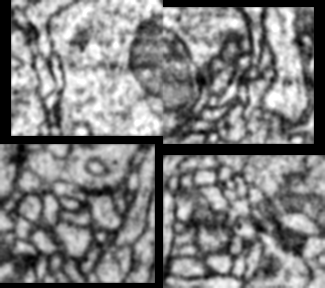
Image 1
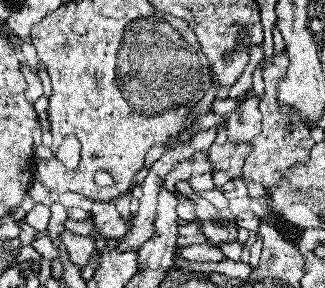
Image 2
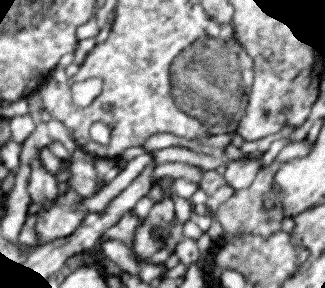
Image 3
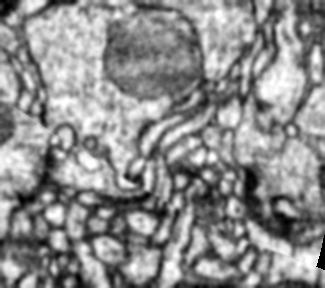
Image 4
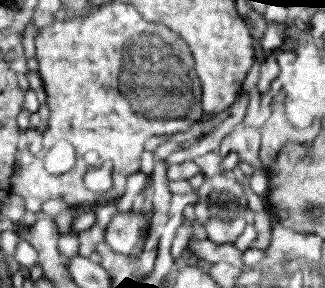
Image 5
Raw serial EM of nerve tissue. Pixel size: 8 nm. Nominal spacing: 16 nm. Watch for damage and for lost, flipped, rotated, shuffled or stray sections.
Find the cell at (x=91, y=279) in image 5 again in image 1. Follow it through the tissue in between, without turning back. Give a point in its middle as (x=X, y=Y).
(x=76, y=241)

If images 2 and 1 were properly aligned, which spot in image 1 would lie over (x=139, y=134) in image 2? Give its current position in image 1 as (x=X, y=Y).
(x=155, y=114)

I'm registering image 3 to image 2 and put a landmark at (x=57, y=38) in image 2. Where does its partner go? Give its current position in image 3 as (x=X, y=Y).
(x=144, y=1)

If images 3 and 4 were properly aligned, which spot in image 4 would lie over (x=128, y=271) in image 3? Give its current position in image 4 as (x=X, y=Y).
(x=226, y=276)

